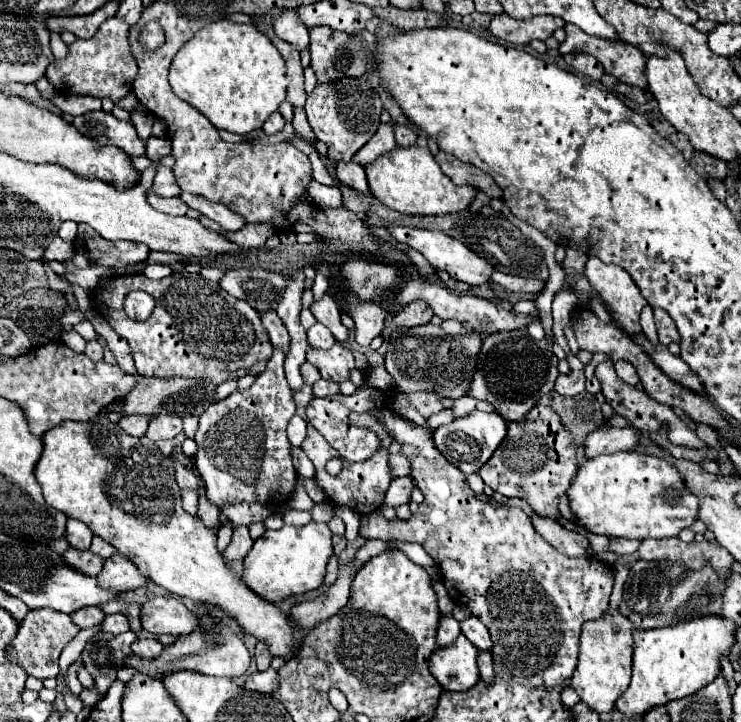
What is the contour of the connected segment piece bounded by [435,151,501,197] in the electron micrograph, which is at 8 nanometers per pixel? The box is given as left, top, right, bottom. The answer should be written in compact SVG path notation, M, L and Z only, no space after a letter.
M439 151L435 155L441 171L455 183L455 185L471 185L483 193L487 193L489 197L501 197L501 189L499 185L495 185L495 181L483 173L481 169L477 169L475 165L471 163L461 163L459 159L451 157L451 155L445 155L443 151Z

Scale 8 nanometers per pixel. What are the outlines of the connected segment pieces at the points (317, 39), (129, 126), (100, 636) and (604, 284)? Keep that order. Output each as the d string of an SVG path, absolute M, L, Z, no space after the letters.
M313 27L311 35L311 69L315 71L317 83L333 83L343 77L361 77L367 69L365 43L349 33L331 31L329 27Z
M91 111L73 119L73 125L87 135L89 139L101 145L115 145L121 147L129 157L145 155L145 145L139 139L133 123L119 121L113 113L105 111Z
M101 631L87 641L81 657L83 657L83 665L95 679L99 695L105 695L111 683L115 681L115 673L117 669L123 667L123 659L131 655L131 643L135 639L137 635L133 631L121 633L117 637Z
M589 257L585 277L599 297L603 297L605 305L611 307L613 319L623 327L623 331L629 335L641 335L643 329L639 325L639 315L647 301L631 275L619 265L607 265L599 257Z

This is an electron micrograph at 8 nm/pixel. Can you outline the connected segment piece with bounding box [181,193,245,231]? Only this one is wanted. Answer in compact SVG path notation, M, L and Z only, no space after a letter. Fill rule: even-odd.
M183 193L181 199L191 207L201 211L205 217L213 219L215 223L219 223L225 231L239 231L245 227L245 219L243 215L237 215L235 211L219 205L219 203L211 203L207 199L199 199L199 195L191 195L191 193Z

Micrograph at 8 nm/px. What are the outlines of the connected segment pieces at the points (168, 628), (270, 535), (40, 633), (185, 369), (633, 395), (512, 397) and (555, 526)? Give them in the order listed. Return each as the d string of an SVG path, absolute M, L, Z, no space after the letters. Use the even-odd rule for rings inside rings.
M153 597L141 607L141 625L153 635L187 635L197 627L195 615L175 597Z
M307 523L305 527L285 525L279 531L265 531L251 547L243 559L243 583L251 587L253 593L269 603L279 603L287 597L301 595L317 589L325 579L325 567L333 555L331 547L331 529L327 523Z
M31 609L25 617L25 621L21 623L15 639L9 643L7 647L7 657L15 663L19 663L27 675L33 675L37 679L49 679L49 677L57 677L59 675L59 665L57 659L63 651L63 647L79 633L79 629L71 623L67 613L55 611L55 609Z
M187 271L171 273L169 277L163 277L159 281L149 279L143 273L127 275L127 277L113 275L107 279L109 281L99 281L99 285L91 289L89 299L95 305L95 309L109 321L109 325L129 343L139 375L157 377L157 379L189 377L189 379L205 379L213 385L219 385L229 379L239 379L245 375L259 375L265 371L265 365L273 353L273 347L271 347L267 331L263 329L259 313L247 301L239 301L227 295L227 291L223 291L219 283L211 283L203 279L199 273L187 273ZM131 289L147 291L155 299L155 309L149 319L133 321L127 317L123 309L123 301L131 293Z
M609 359L609 361L603 361L603 363L599 363L599 365L595 367L595 377L597 377L599 383L601 383L601 391L603 391L605 399L607 399L607 403L615 409L617 415L625 417L635 429L639 429L639 431L649 431L649 433L657 433L661 427L667 427L669 439L671 439L675 445L685 445L685 447L693 447L693 449L703 449L703 447L705 447L705 443L695 435L693 429L687 427L687 423L673 411L673 407L663 405L663 403L651 399L645 391L641 391L641 389L637 389L637 387L621 381L621 379L617 377L617 373L615 373L615 367L613 367L613 361L611 361L611 359Z
M509 331L509 333L493 333L483 339L483 347L477 359L477 371L471 381L471 397L487 401L495 407L495 411L505 419L505 421L523 421L527 413L535 407L535 401L543 395L549 393L555 385L559 371L557 371L557 357L551 349L551 343L535 341L527 331Z
M537 513L531 515L531 523L533 523L535 531L541 537L545 537L545 541L549 541L549 545L553 545L555 549L559 549L559 553L563 553L567 557L591 556L592 548L583 533L569 531L569 529L561 527L557 521L541 517Z

